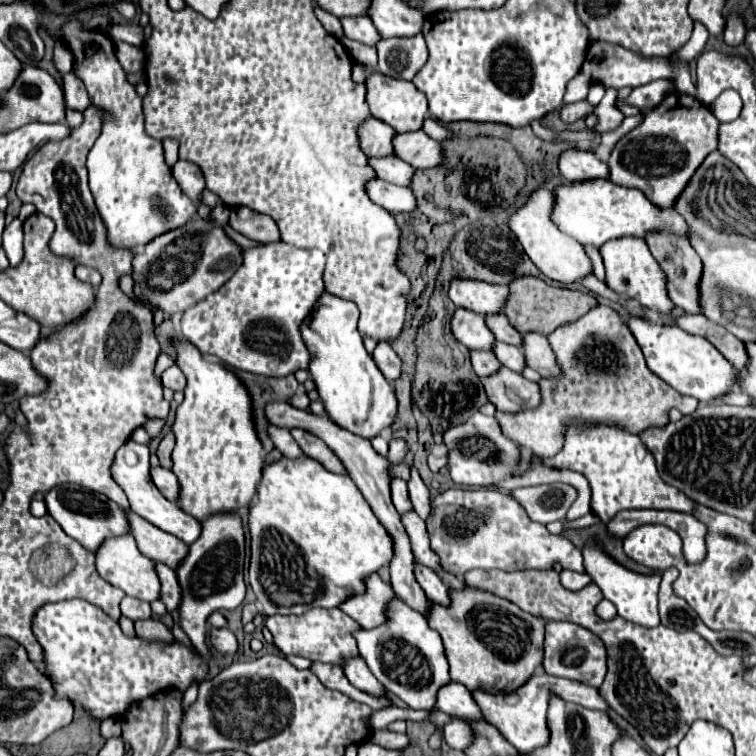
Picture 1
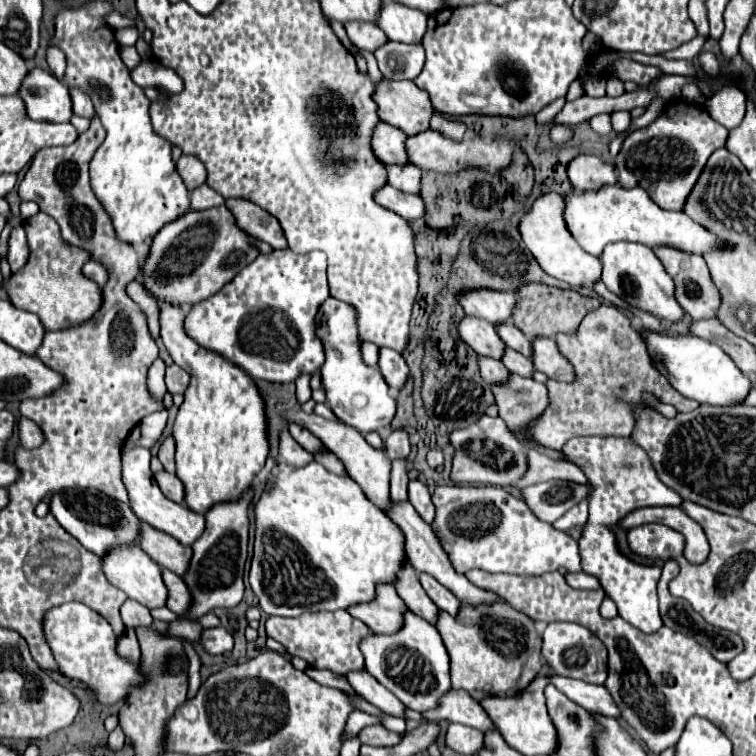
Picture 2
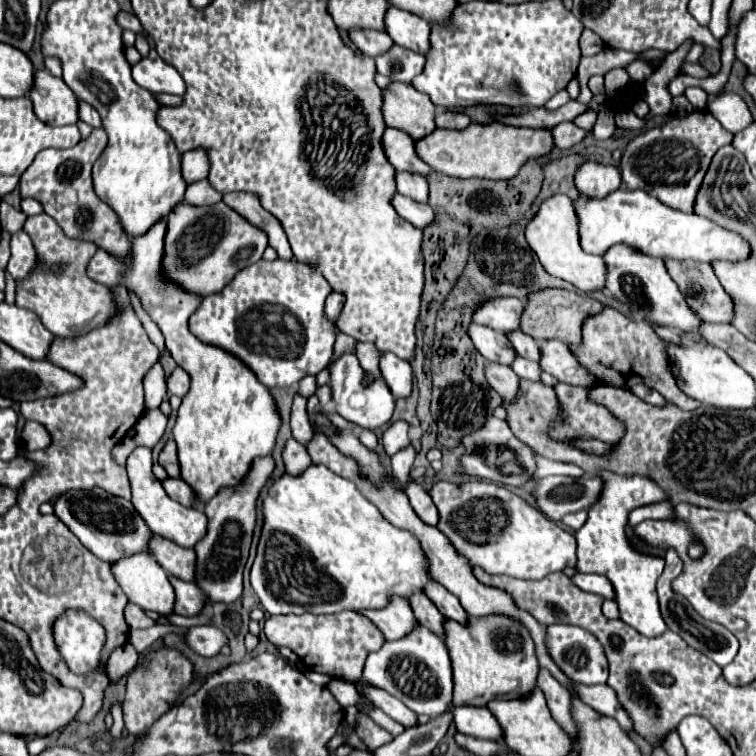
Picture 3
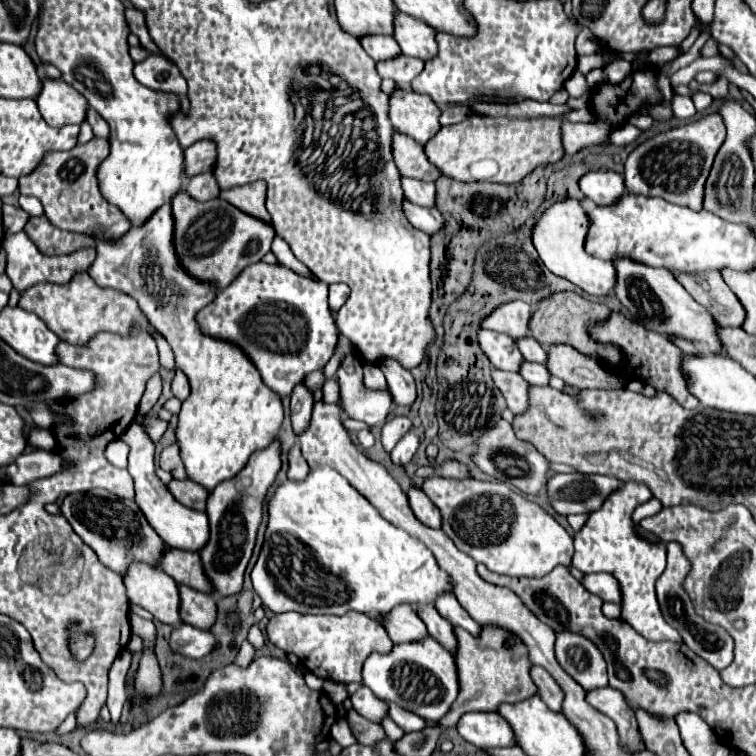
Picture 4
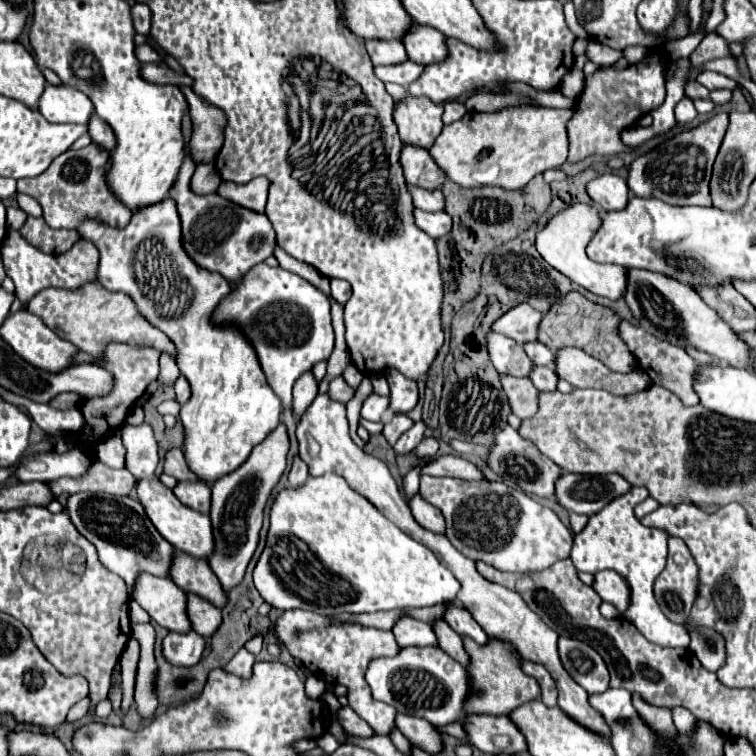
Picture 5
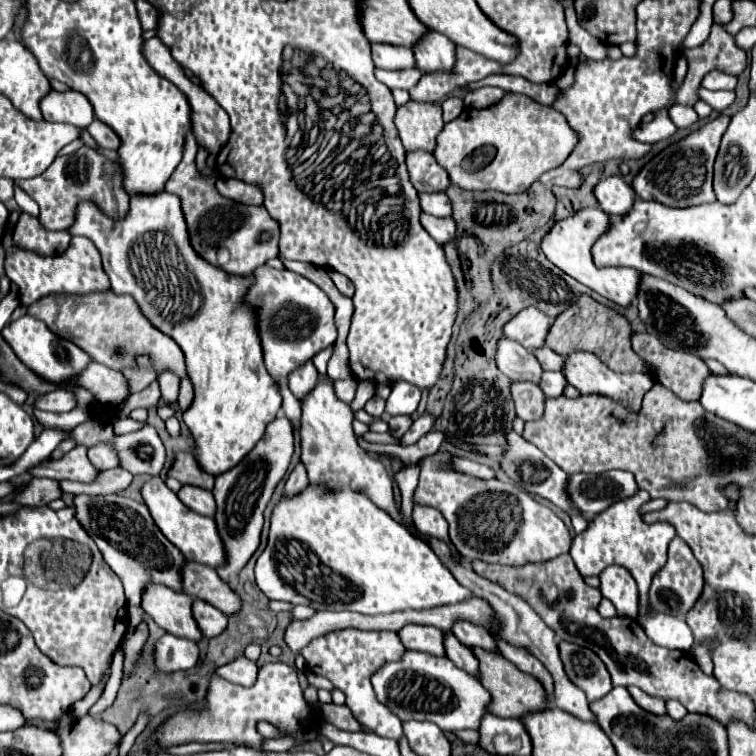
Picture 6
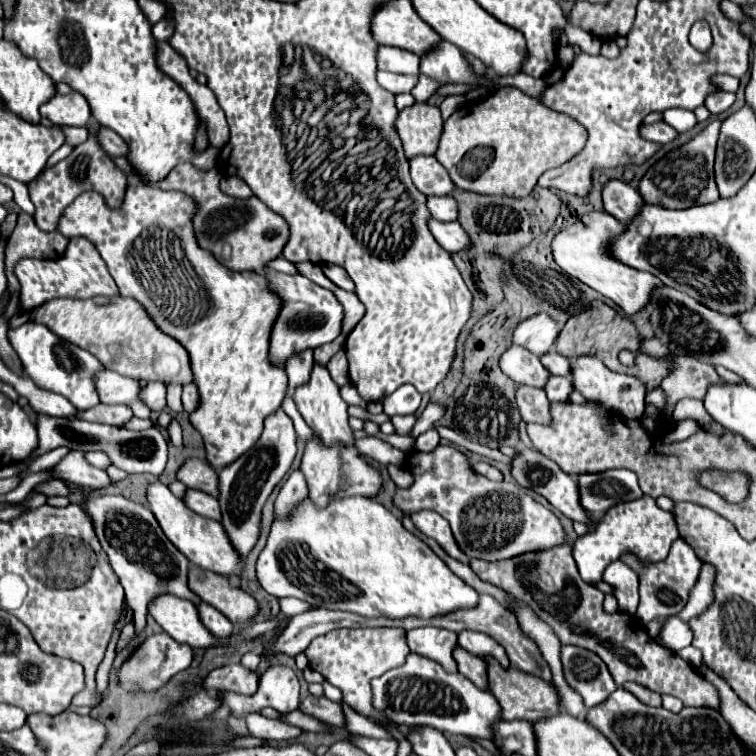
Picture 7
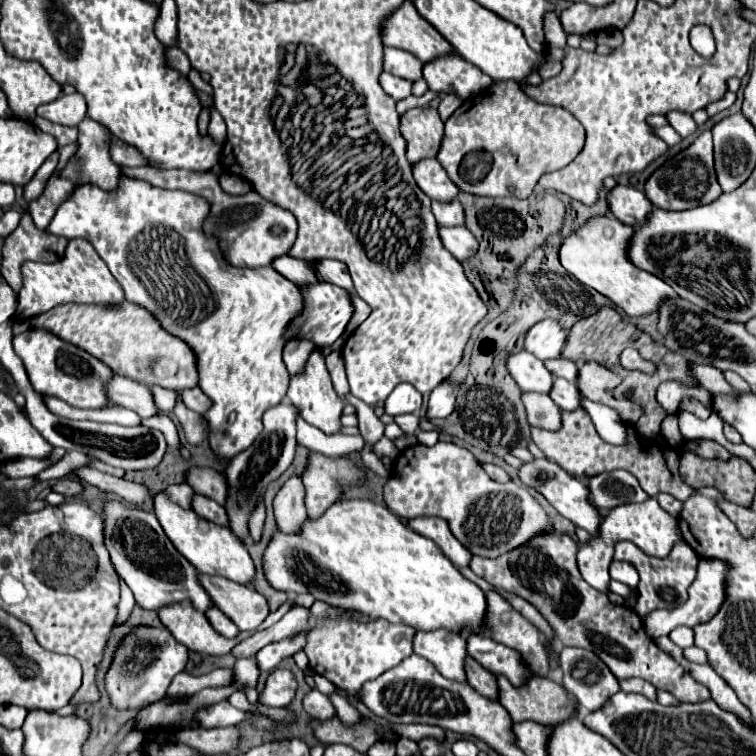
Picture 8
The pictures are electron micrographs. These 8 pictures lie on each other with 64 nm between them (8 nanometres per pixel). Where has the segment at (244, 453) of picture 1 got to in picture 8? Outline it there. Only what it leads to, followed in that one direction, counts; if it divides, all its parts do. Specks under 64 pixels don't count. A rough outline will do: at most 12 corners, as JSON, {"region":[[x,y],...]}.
{"region":[[122,176],[48,232],[86,238],[192,348],[218,460],[286,396],[296,284],[228,266],[208,202]]}

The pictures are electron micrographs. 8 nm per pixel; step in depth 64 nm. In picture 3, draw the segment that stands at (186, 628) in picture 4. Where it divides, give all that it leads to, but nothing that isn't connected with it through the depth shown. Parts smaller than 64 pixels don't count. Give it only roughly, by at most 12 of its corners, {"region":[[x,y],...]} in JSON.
{"region":[[212,624],[188,628],[184,638],[200,656],[216,656],[228,646]]}

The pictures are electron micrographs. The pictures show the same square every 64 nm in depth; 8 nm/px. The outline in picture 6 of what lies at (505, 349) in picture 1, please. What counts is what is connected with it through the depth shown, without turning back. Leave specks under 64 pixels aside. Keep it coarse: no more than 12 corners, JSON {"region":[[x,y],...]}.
{"region":[[544,370],[538,386],[548,398],[562,394],[562,372]]}

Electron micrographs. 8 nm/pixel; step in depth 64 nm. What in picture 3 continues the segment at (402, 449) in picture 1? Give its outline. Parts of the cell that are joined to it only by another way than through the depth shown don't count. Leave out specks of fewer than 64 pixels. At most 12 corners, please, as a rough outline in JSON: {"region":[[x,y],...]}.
{"region":[[390,424],[382,436],[388,456],[410,446],[408,424]]}

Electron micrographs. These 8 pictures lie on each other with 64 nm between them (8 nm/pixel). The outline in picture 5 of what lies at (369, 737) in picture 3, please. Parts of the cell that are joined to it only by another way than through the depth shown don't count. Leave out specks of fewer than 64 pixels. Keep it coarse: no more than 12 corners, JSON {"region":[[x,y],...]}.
{"region":[[350,706],[340,708],[340,724],[356,738],[376,732],[354,714]]}

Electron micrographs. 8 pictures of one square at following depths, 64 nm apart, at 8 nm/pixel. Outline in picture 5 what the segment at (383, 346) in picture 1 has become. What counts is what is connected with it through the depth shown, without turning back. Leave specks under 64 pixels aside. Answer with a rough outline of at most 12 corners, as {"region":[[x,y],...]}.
{"region":[[386,370],[390,408],[410,412],[418,402],[416,382]]}

